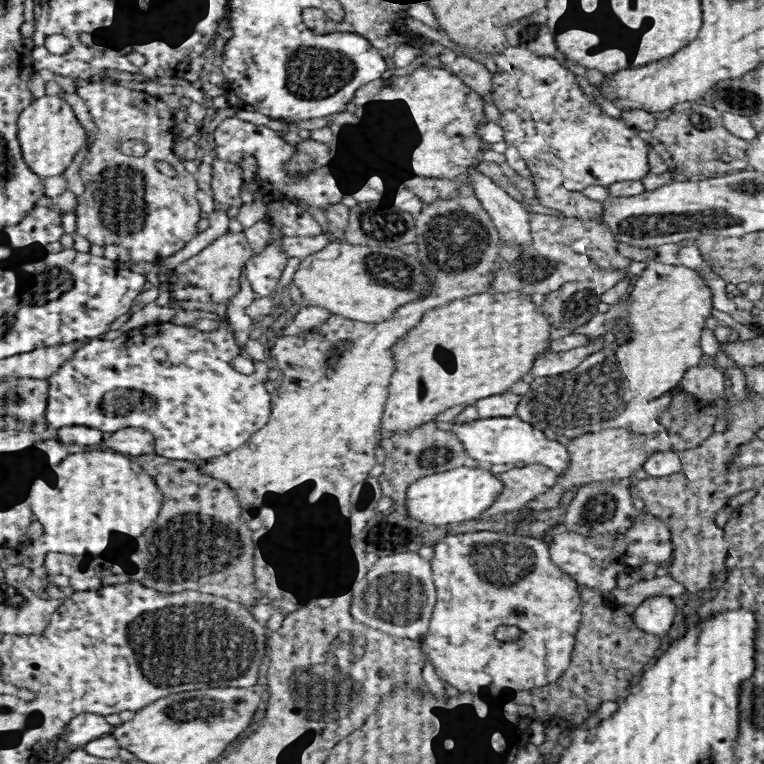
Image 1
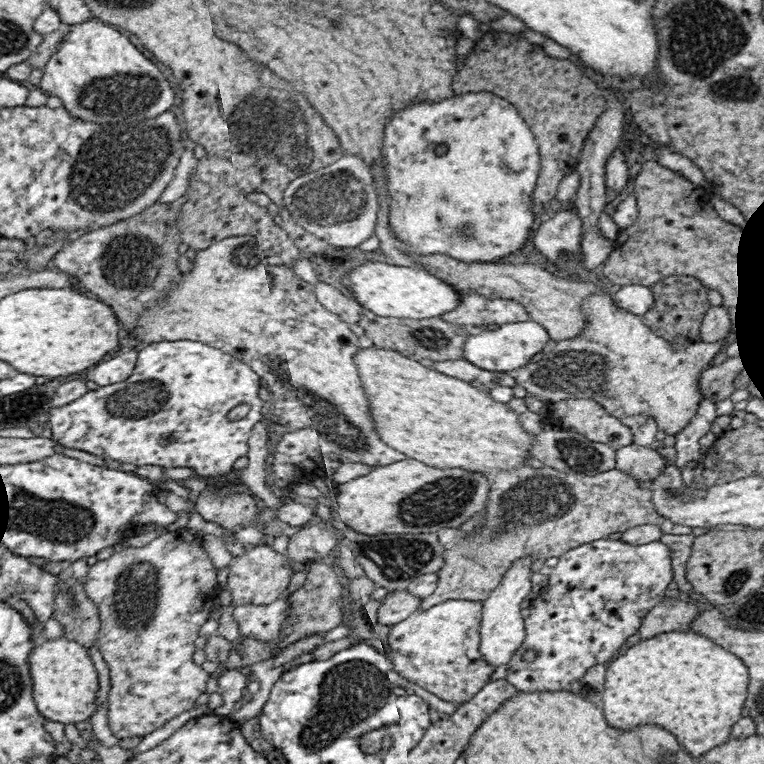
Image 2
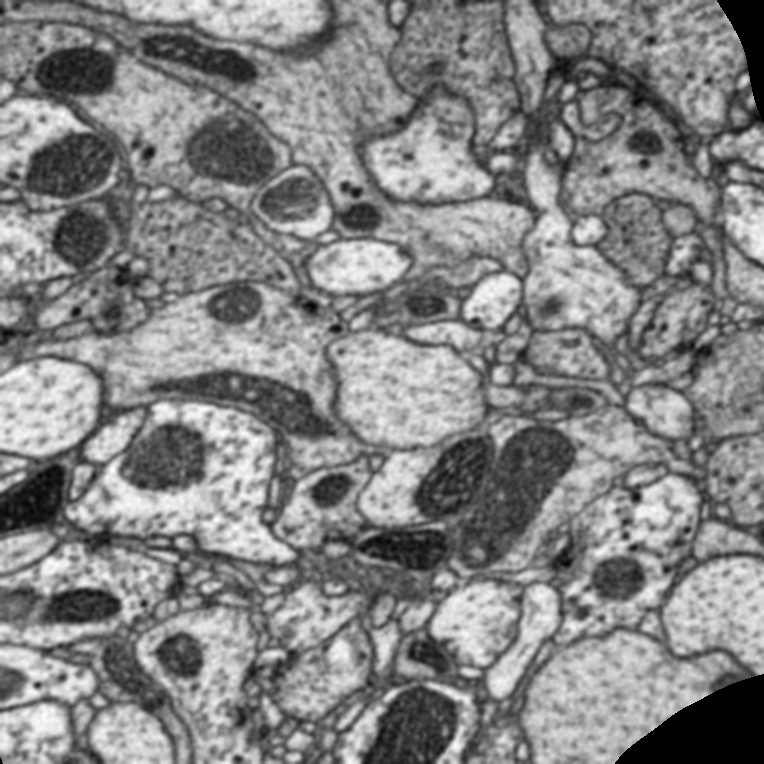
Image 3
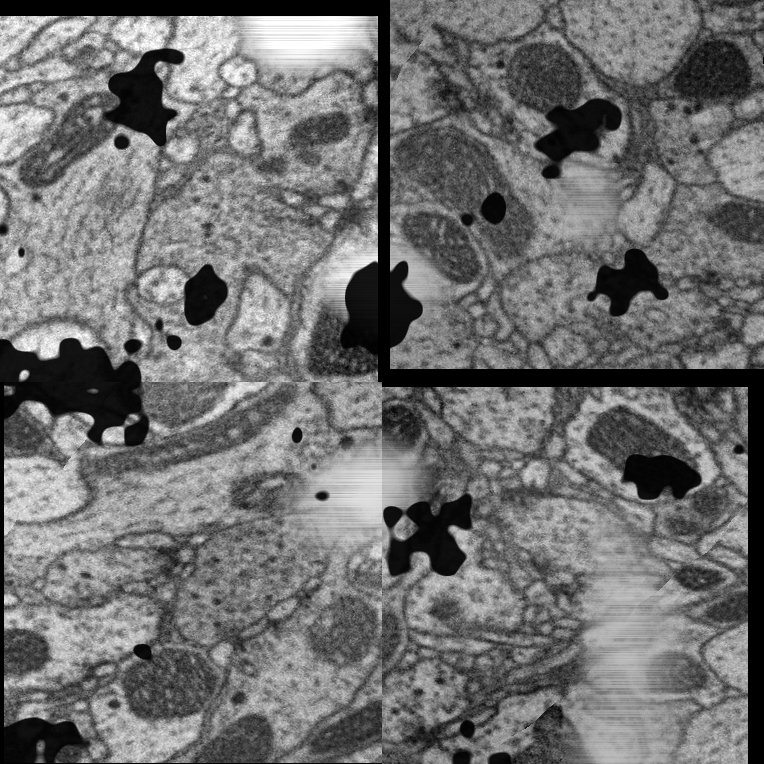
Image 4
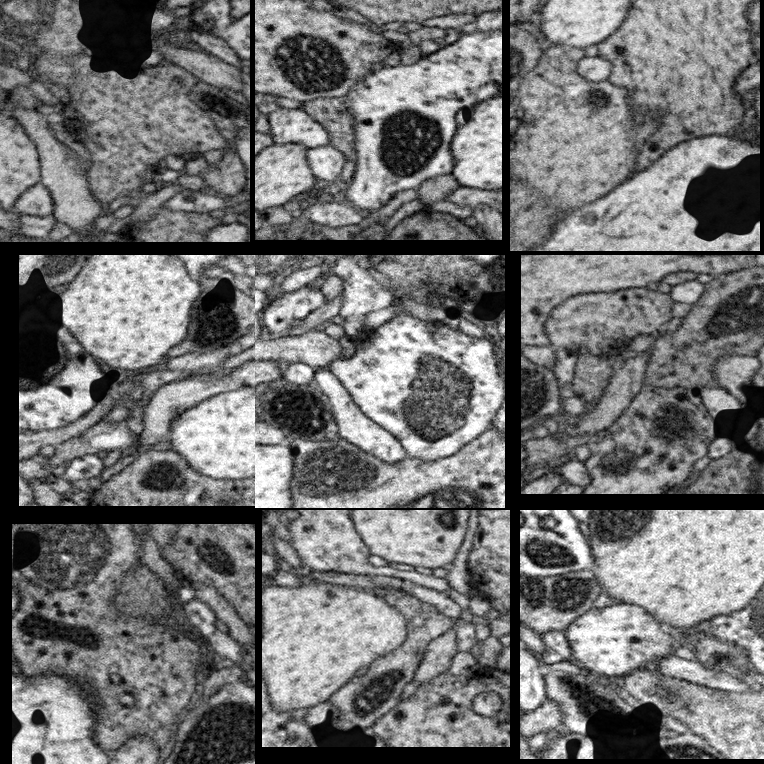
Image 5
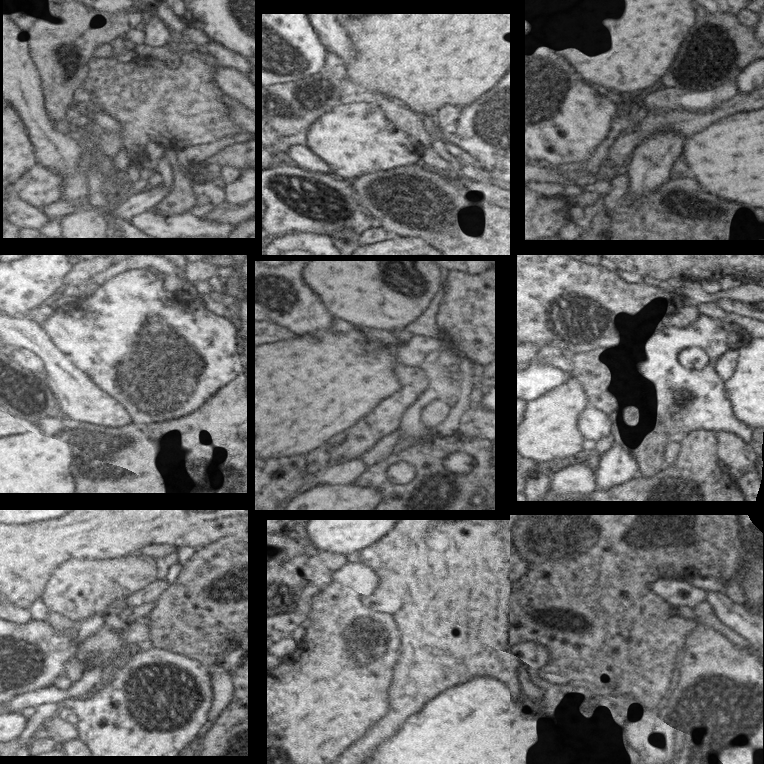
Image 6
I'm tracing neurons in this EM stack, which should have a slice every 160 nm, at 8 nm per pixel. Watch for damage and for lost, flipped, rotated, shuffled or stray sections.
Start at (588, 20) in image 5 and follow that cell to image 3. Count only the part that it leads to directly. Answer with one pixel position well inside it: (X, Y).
(360, 266)

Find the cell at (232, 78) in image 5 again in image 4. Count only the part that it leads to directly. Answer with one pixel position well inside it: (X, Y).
(668, 550)

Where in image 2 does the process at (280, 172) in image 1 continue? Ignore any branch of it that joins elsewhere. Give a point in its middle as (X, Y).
(265, 620)

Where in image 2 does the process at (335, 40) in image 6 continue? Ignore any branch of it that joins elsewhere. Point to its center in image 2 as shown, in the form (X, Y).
(501, 632)

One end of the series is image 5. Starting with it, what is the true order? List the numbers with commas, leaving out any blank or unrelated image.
5, 6, 4, 3, 2, 1

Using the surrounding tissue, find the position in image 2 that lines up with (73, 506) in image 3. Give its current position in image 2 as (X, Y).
(59, 423)

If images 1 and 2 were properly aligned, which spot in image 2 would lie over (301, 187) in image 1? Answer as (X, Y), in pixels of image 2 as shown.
(333, 574)

